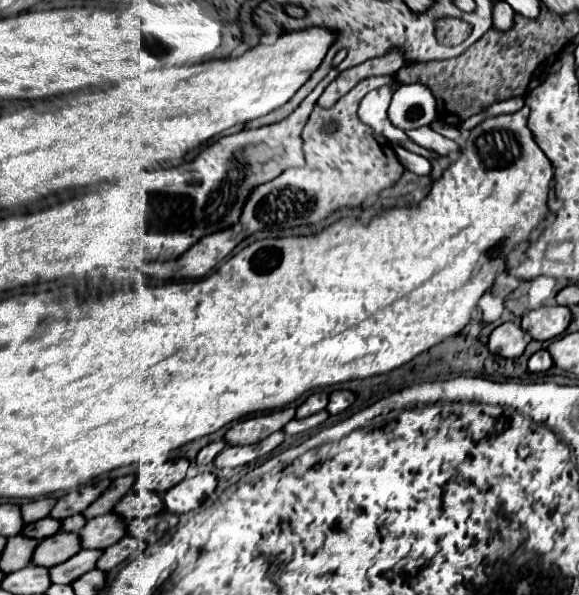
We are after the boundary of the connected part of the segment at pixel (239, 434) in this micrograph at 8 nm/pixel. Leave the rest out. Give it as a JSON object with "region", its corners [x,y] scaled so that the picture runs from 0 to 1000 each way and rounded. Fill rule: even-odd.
{"region":[[[487,687],[487,691],[470,691],[459,697],[432,701],[421,708],[404,711],[390,724],[390,745],[394,748],[435,748],[453,738],[459,738],[466,728],[484,724],[501,704],[508,704],[508,687]]]}

